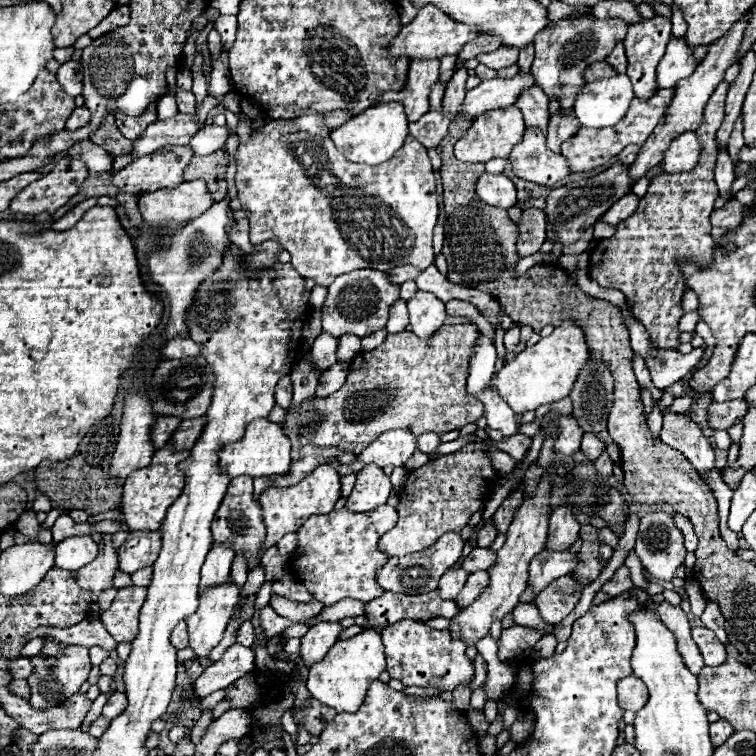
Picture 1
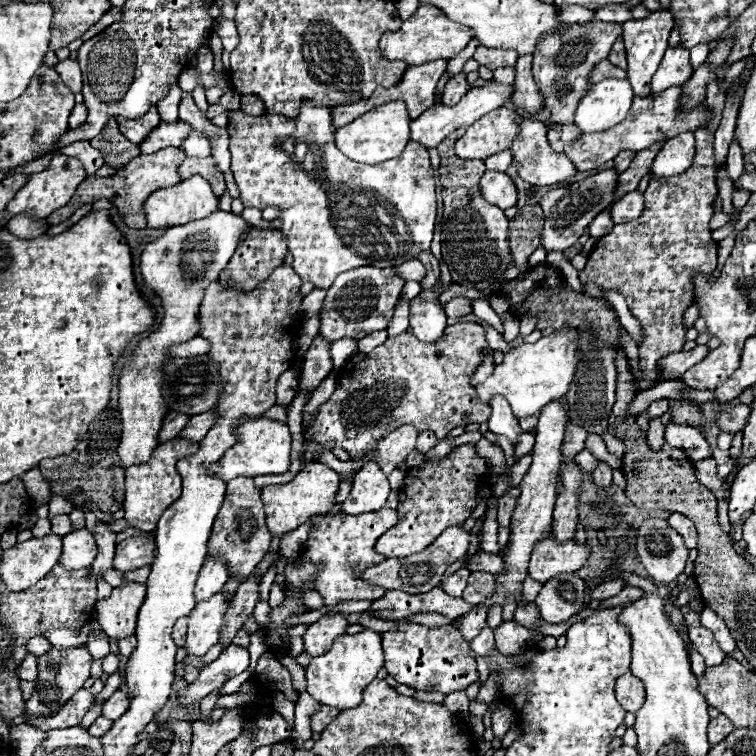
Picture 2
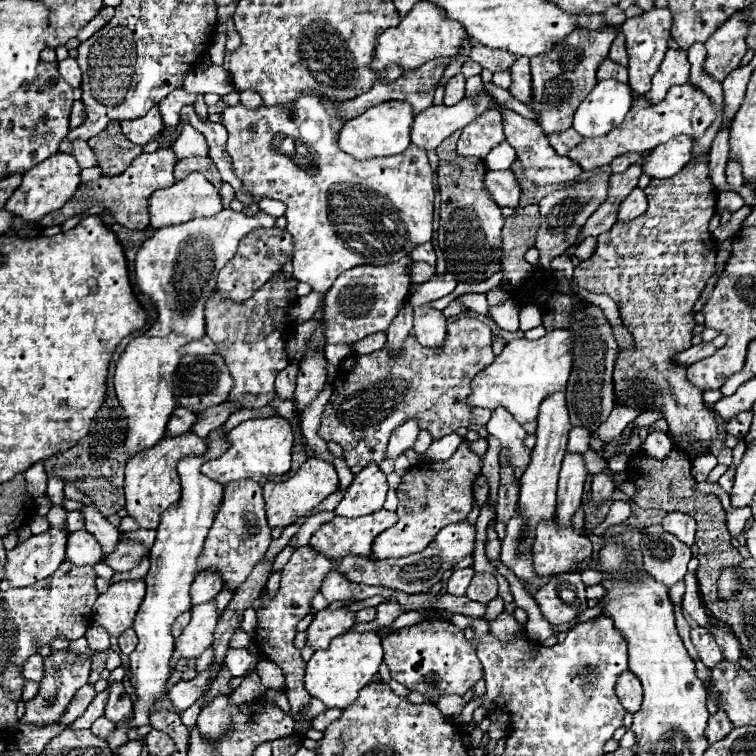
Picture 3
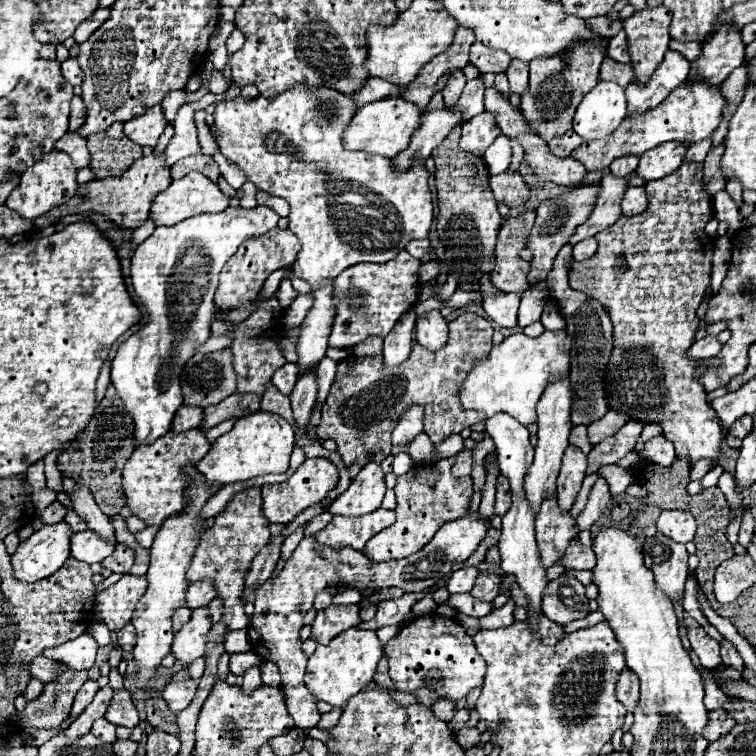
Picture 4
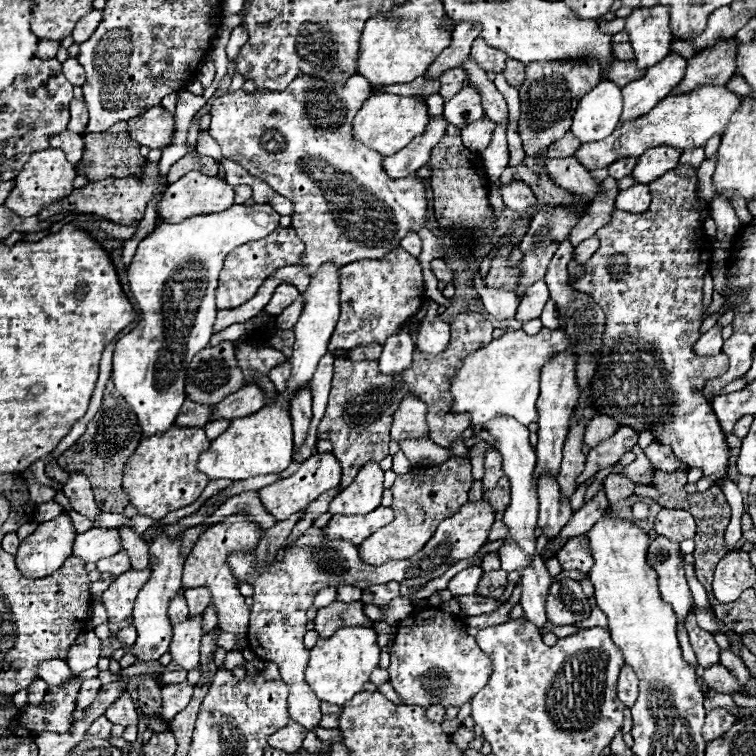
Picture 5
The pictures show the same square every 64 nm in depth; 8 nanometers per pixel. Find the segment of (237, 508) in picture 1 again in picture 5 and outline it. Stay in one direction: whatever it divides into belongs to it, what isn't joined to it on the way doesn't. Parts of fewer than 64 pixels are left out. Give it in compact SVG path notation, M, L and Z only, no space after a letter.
M232 514L224 518L218 526L210 526L194 544L192 552L186 558L184 572L182 572L182 584L184 588L198 588L206 586L212 592L212 604L218 610L218 628L222 632L234 632L246 636L248 630L248 606L244 602L244 596L238 590L238 580L232 574L232 568L228 566L228 556L234 552L250 552L256 550L260 538L264 534L264 528L258 528L256 522L248 514Z

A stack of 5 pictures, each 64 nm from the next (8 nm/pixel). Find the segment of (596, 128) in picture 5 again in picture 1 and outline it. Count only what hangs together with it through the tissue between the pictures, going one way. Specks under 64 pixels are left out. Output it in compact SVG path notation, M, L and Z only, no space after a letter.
M626 74L586 82L576 96L574 112L586 128L614 126L628 110L634 98L632 82Z

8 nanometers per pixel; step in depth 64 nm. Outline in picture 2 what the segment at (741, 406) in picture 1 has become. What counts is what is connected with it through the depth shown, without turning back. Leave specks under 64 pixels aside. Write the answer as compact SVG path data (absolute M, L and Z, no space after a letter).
M720 404L718 406L718 426L720 430L726 430L726 432L740 432L746 424L746 418L750 414L750 408L746 404L734 404L734 406L724 406Z

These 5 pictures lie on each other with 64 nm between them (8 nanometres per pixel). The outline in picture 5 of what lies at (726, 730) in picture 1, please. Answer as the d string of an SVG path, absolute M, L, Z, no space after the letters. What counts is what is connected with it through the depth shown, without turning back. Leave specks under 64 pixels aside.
M714 708L708 710L706 714L706 724L702 728L702 736L706 742L712 742L716 738L720 738L722 734L726 734L726 730L730 730L730 726L736 724L736 718L726 712L724 708Z

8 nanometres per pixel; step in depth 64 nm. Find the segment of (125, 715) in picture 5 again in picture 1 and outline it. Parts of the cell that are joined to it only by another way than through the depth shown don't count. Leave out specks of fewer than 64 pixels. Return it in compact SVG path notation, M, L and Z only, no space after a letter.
M114 692L114 694L108 698L102 716L106 716L106 718L112 720L112 718L116 718L118 714L122 714L124 708L126 708L126 694L124 694L124 692Z

